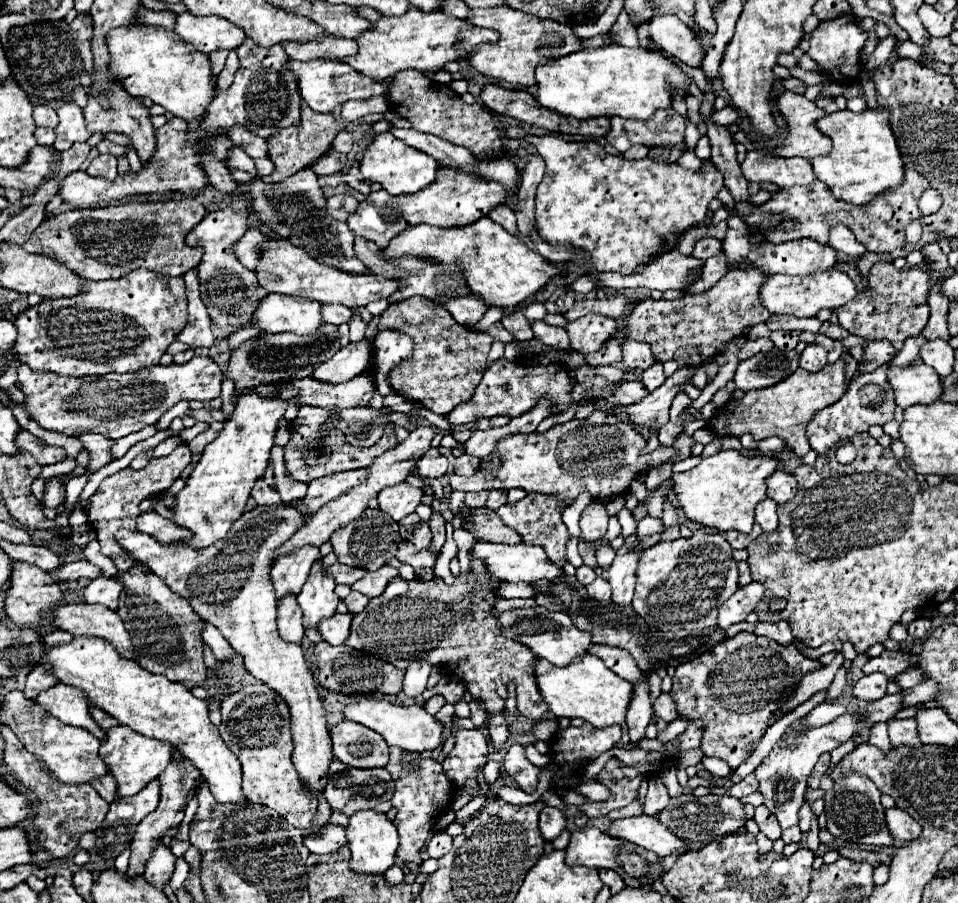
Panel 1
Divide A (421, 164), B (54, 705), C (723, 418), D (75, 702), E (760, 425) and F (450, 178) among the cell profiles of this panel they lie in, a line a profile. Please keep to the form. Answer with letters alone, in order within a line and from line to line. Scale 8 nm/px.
A
B D
C E
F

